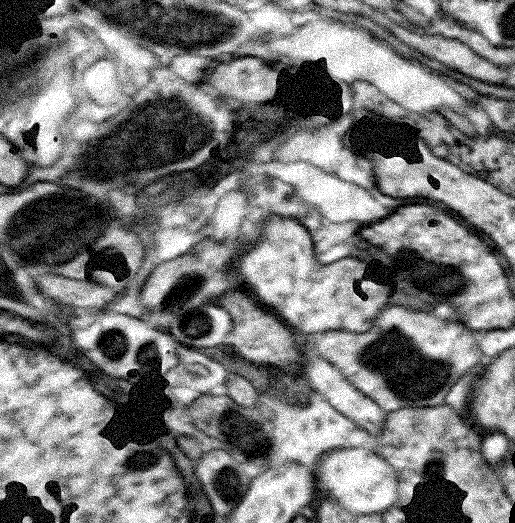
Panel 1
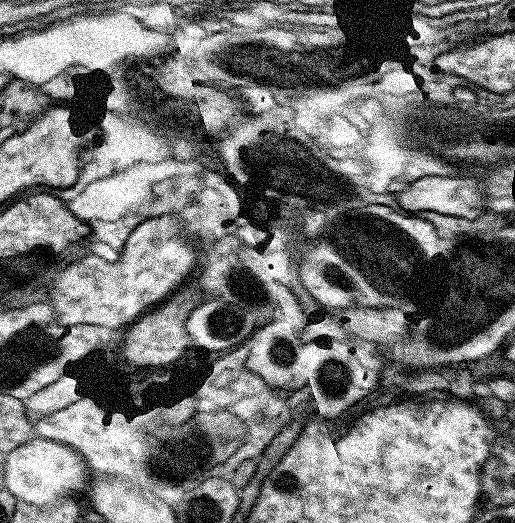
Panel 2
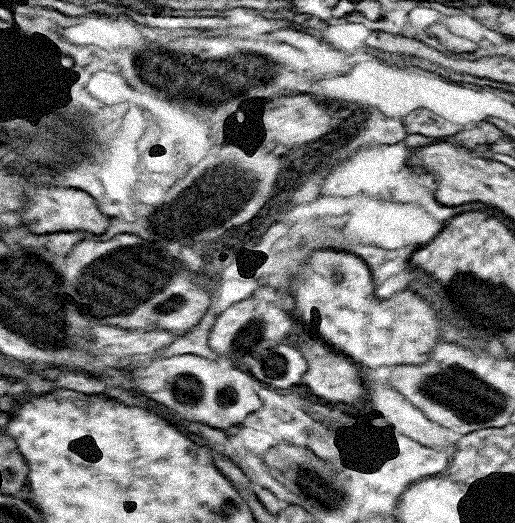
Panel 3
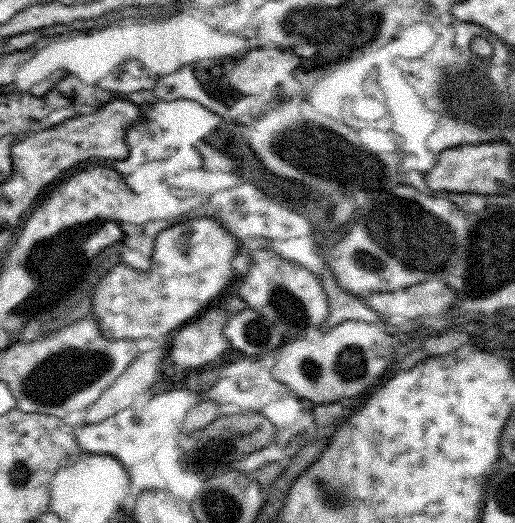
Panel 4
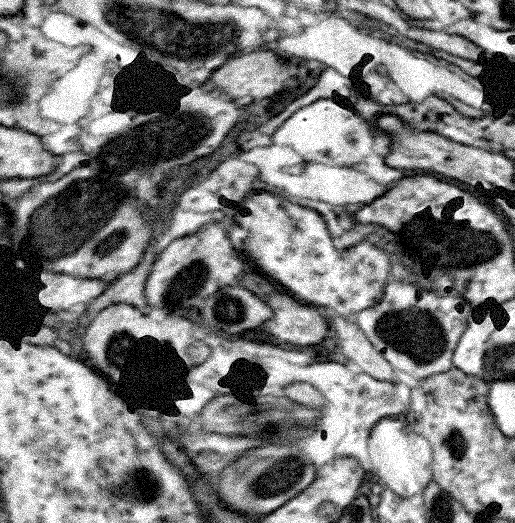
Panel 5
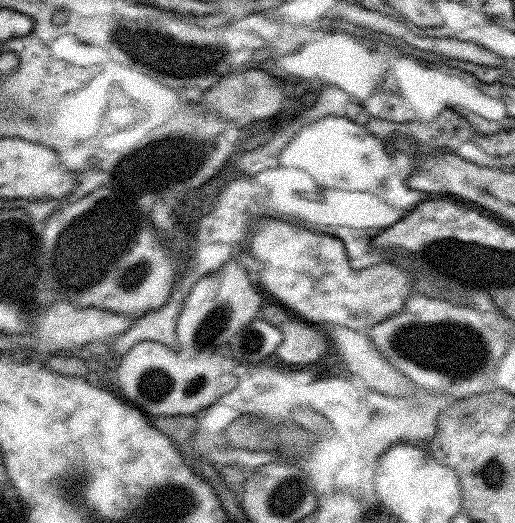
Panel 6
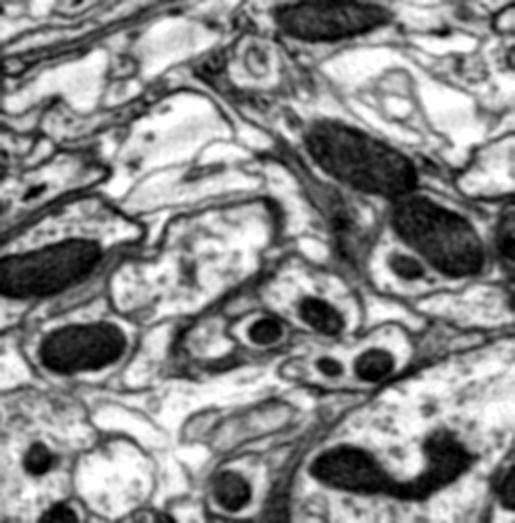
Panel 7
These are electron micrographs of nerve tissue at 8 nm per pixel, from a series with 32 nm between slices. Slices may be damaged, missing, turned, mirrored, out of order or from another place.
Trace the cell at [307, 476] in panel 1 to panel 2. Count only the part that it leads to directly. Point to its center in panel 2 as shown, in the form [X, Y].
[139, 518]

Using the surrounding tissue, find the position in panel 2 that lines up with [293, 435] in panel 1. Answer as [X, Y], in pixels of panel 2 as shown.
[117, 443]

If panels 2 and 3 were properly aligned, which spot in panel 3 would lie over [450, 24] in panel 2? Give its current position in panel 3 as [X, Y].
[57, 22]

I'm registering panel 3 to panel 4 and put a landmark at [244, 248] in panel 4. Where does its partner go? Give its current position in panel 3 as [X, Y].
[280, 286]

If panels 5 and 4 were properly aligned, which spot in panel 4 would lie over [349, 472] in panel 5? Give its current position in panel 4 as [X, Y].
[154, 511]

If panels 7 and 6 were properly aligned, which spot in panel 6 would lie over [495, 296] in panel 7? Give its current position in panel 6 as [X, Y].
[41, 317]

